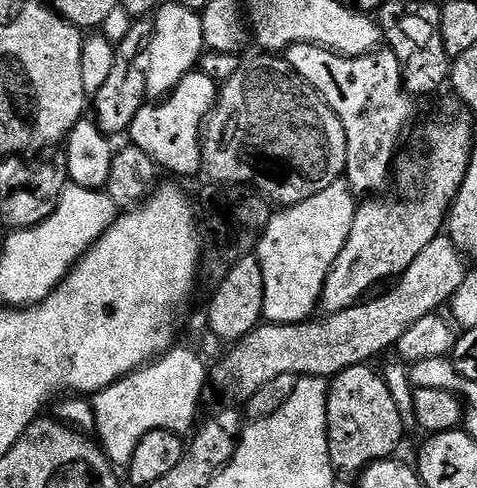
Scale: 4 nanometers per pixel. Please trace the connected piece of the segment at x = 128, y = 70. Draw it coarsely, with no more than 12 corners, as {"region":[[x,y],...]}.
{"region":[[135,20],[93,95],[104,134],[130,131],[148,101],[145,51],[154,21]]}

